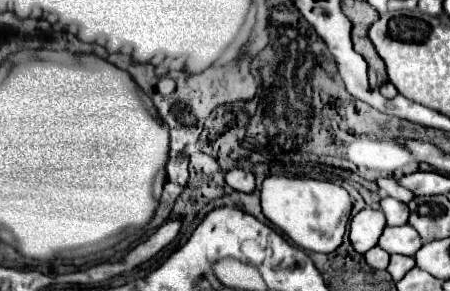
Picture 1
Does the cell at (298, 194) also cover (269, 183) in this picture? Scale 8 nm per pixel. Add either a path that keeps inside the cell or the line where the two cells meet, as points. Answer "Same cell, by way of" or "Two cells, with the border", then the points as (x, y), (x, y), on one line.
Same cell, by way of (284, 194)

